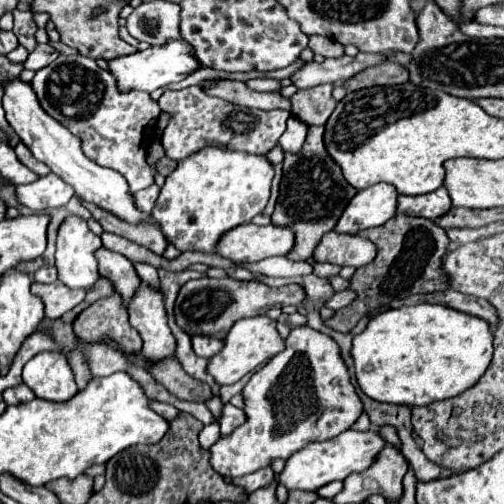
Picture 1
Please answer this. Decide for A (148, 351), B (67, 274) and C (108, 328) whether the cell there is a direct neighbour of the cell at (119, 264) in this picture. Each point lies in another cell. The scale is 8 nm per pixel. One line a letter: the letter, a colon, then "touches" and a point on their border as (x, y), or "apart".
A: touches (133, 295)
B: touches (97, 261)
C: touches (121, 300)

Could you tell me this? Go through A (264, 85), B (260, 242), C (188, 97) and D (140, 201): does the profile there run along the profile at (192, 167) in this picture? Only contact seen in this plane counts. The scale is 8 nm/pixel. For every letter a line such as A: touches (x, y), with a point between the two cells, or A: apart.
A: apart
B: touches (228, 231)
C: touches (223, 148)
D: touches (155, 201)

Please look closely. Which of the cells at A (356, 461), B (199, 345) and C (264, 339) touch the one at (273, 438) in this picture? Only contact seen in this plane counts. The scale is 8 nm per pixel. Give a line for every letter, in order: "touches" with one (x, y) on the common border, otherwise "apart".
A: touches (318, 441)
B: apart
C: touches (277, 353)

